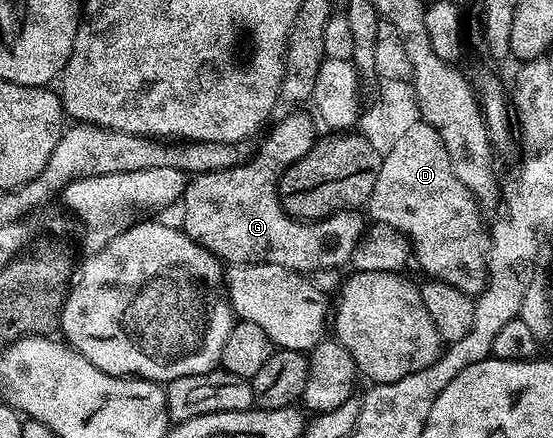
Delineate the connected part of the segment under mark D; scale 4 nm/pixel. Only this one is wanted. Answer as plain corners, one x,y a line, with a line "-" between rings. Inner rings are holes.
419,120
405,135
398,140
393,151
383,155
381,175
377,175
377,183
373,186
373,195
365,206
371,212
370,220
380,225
388,225
407,238
413,261
427,272
432,281
449,283
457,287
457,291
477,295
487,285
487,260
491,254
491,235
488,222
483,222
479,214
480,202
457,179
453,171
453,163
449,161
449,151
445,151
445,143
441,143
441,135
433,131
423,120

